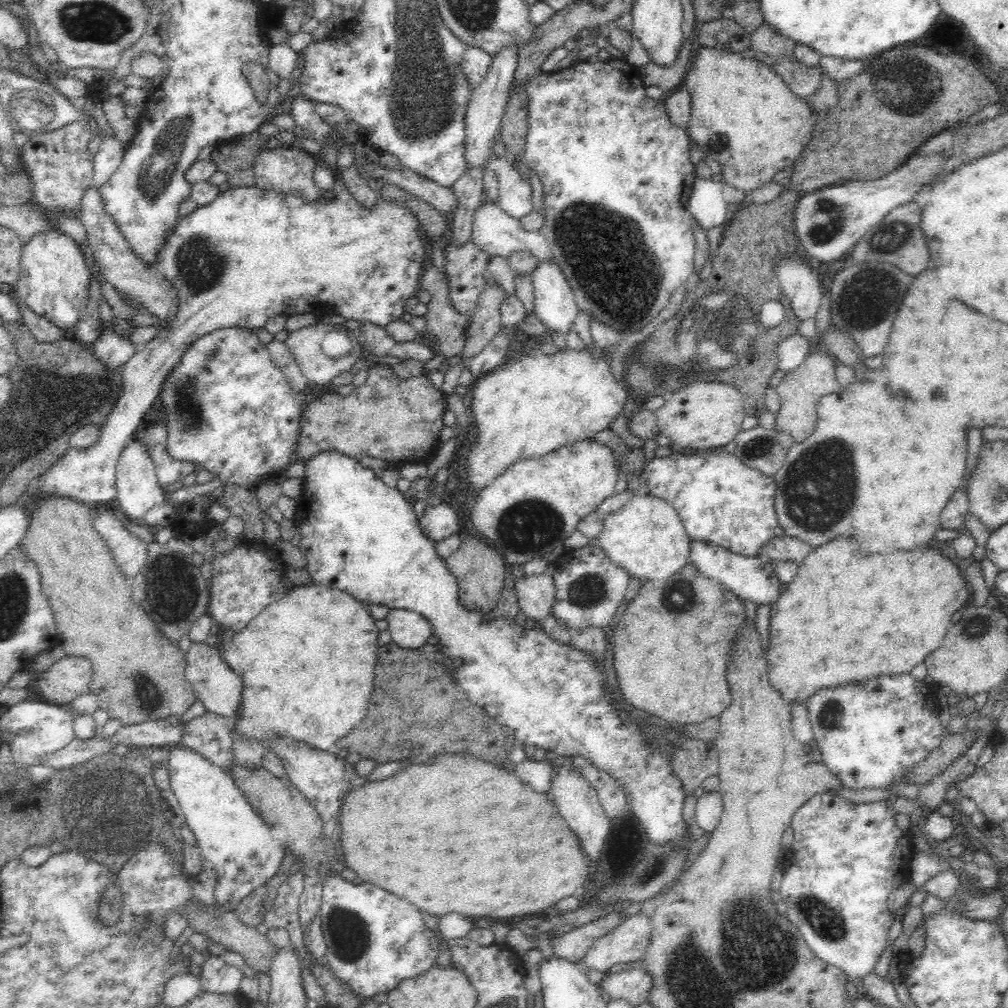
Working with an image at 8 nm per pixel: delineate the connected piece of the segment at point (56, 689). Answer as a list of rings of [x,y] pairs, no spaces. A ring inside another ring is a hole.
[[[67,656],[58,660],[52,666],[40,674],[36,674],[34,688],[44,694],[48,703],[56,705],[67,704],[72,702],[77,696],[88,692],[93,677],[92,663],[84,657]]]

